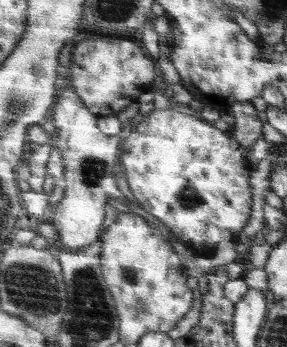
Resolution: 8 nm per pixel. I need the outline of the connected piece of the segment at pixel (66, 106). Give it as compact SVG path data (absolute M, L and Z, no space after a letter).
M68 81L64 87L57 104L54 108L54 125L57 128L56 142L66 161L66 189L65 196L56 207L56 215L53 223L57 226L60 241L64 244L64 250L77 252L82 248L87 248L95 242L99 242L101 230L107 222L107 203L114 197L122 197L121 189L117 186L115 175L121 167L122 144L127 135L125 132L116 136L107 135L99 125L99 116L90 111L80 95L74 90L74 83Z

